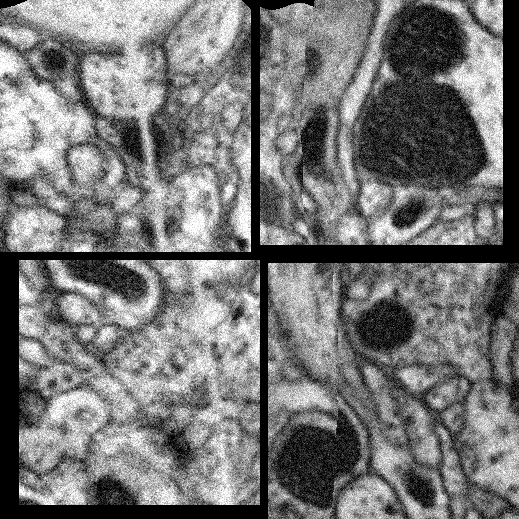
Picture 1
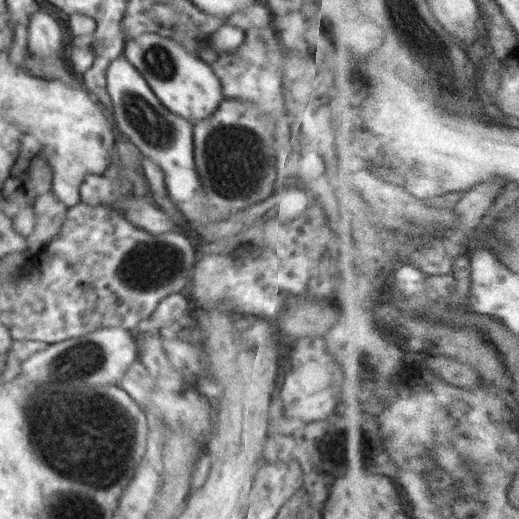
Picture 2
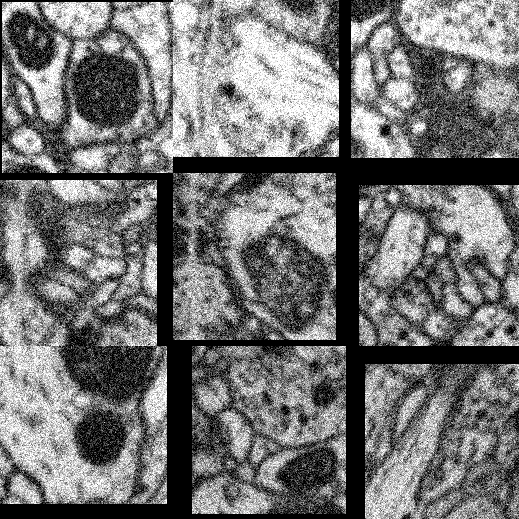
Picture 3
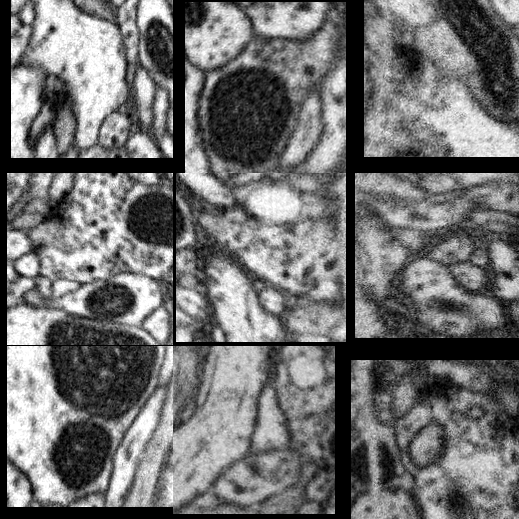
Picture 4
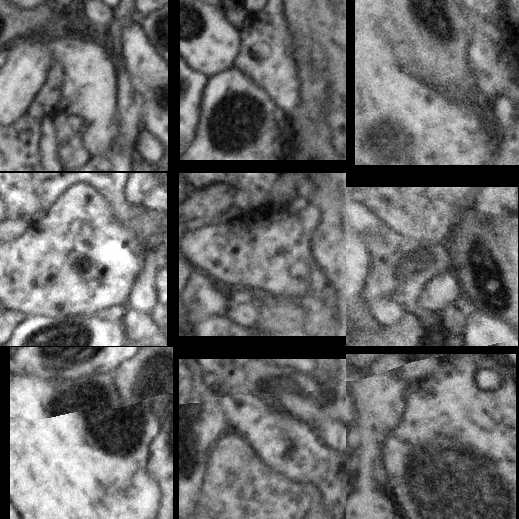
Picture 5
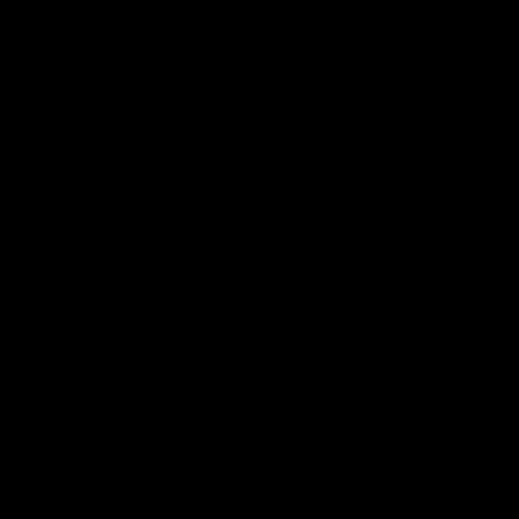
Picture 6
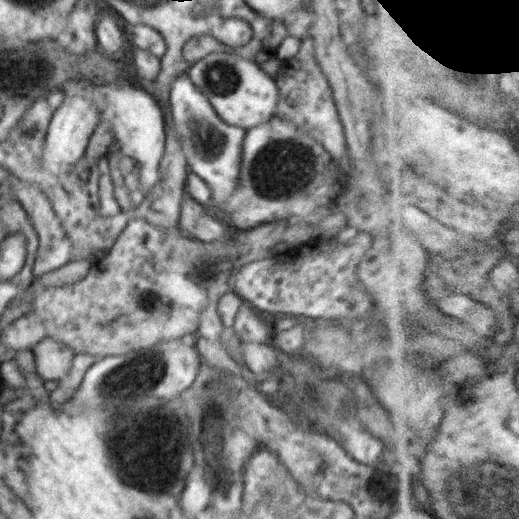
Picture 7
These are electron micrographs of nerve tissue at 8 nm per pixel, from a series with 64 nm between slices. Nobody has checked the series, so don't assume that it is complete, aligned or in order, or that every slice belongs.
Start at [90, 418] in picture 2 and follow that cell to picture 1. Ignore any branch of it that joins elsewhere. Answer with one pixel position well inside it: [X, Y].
[452, 106]

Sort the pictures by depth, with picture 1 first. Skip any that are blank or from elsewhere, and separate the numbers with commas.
1, 4, 2, 3, 7, 5

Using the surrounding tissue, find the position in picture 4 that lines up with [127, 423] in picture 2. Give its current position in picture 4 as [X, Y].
[147, 354]

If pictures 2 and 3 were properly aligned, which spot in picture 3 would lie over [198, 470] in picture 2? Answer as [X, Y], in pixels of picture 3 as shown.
[406, 405]

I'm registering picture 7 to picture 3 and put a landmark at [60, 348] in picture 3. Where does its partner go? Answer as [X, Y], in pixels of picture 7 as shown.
[100, 455]

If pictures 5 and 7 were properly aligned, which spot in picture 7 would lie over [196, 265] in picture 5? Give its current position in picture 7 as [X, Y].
[243, 298]

